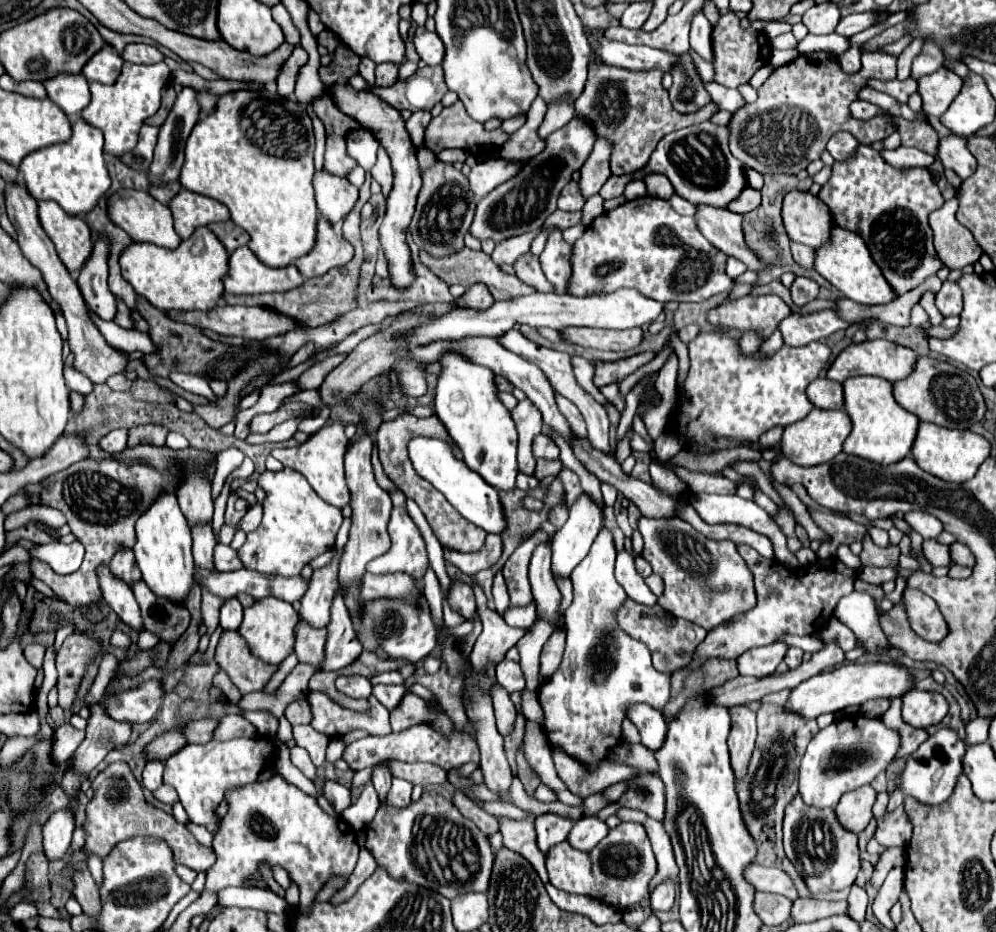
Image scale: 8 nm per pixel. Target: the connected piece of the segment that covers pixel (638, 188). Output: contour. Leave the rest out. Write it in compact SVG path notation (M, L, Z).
M631 180L627 182L625 190L623 190L623 198L625 200L633 200L633 198L639 198L639 196L645 196L645 182L643 180Z

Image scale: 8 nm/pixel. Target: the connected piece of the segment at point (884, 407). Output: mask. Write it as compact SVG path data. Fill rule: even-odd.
M857 376L847 378L847 382L843 382L843 390L845 390L845 412L851 416L853 422L853 430L843 444L843 452L867 458L881 466L901 462L905 456L911 454L911 446L915 442L915 434L919 428L919 418L915 418L915 414L903 410L895 402L891 394L893 390L891 382L883 378Z

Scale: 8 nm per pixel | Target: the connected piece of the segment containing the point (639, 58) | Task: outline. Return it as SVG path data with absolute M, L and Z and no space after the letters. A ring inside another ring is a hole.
M587 34L593 52L603 58L609 66L625 66L625 70L663 70L663 74L671 74L675 68L675 62L679 62L677 56L667 54L663 50L655 50L649 46L627 46L623 42L611 42L603 38L601 46L595 42L591 34Z

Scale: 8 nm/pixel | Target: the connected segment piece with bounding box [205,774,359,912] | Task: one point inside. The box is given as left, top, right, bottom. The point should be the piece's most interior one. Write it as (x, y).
(273, 820)

